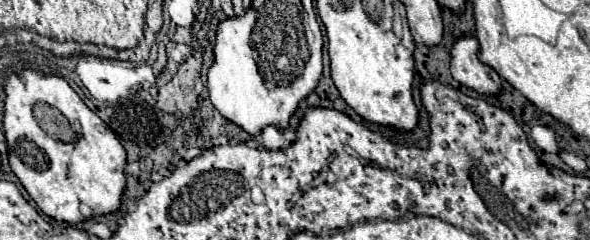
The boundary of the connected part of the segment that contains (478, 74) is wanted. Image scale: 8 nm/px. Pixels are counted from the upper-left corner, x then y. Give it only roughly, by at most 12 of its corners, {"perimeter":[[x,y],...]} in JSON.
{"perimeter":[[475,37],[451,49],[451,75],[479,95],[499,95],[501,79],[479,61]]}

